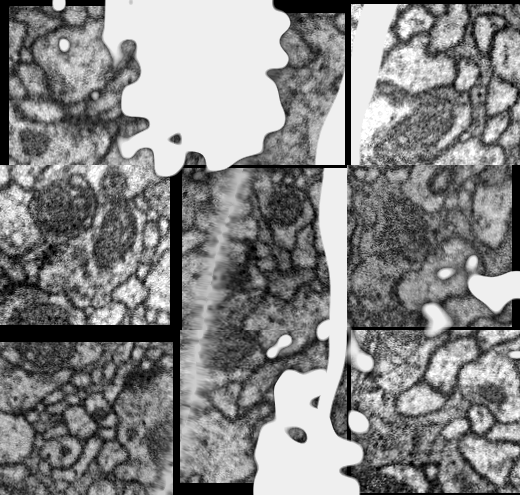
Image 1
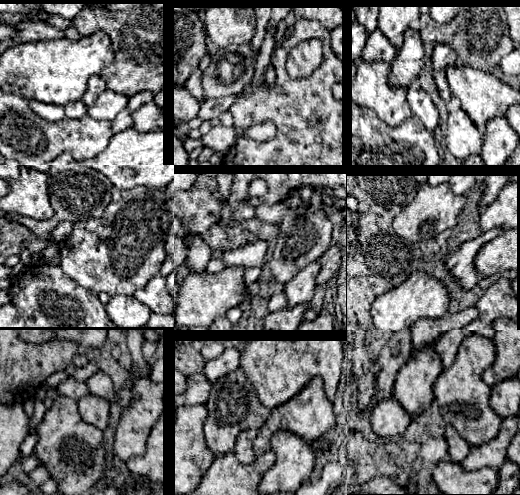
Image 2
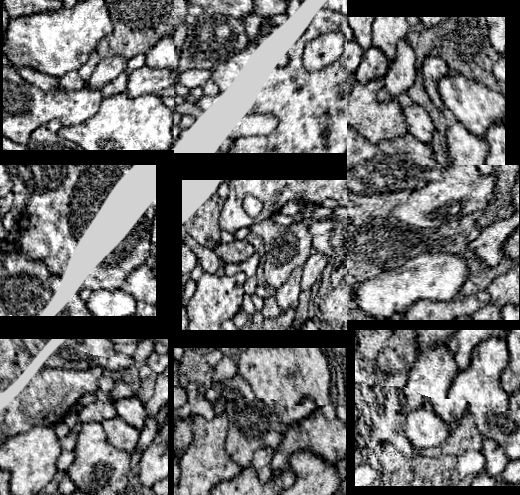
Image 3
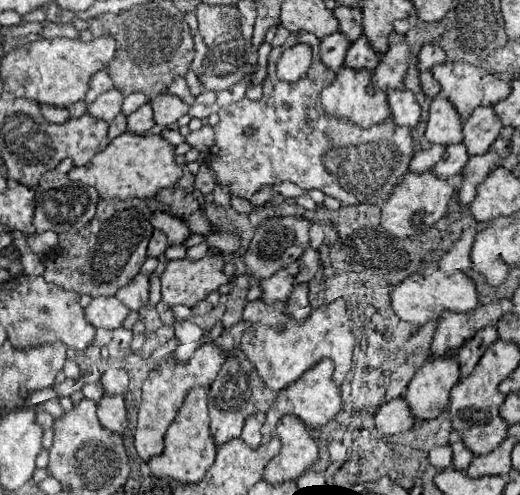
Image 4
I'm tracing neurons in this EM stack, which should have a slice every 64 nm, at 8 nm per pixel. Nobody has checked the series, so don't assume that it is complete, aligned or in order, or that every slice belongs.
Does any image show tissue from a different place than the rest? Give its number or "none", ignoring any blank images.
none

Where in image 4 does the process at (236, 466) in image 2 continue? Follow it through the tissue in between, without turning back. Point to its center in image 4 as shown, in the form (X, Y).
(223, 494)

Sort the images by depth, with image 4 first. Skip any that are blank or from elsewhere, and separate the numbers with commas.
4, 2, 3, 1

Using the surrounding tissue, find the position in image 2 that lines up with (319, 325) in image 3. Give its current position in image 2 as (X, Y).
(333, 312)

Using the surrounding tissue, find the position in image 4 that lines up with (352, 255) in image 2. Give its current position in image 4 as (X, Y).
(339, 251)

